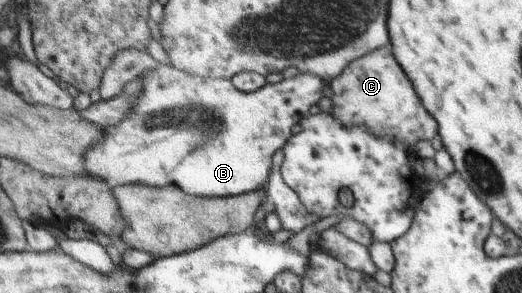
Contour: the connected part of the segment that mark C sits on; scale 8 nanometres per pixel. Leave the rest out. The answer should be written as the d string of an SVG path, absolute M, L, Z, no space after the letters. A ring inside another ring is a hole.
M390 45L379 47L358 59L354 59L341 75L329 81L329 86L333 92L333 97L330 98L332 102L331 115L348 129L359 127L369 130L375 137L401 141L407 144L408 150L414 149L419 140L439 140L439 121L436 121L427 112L421 98L415 92L413 82L395 60Z

